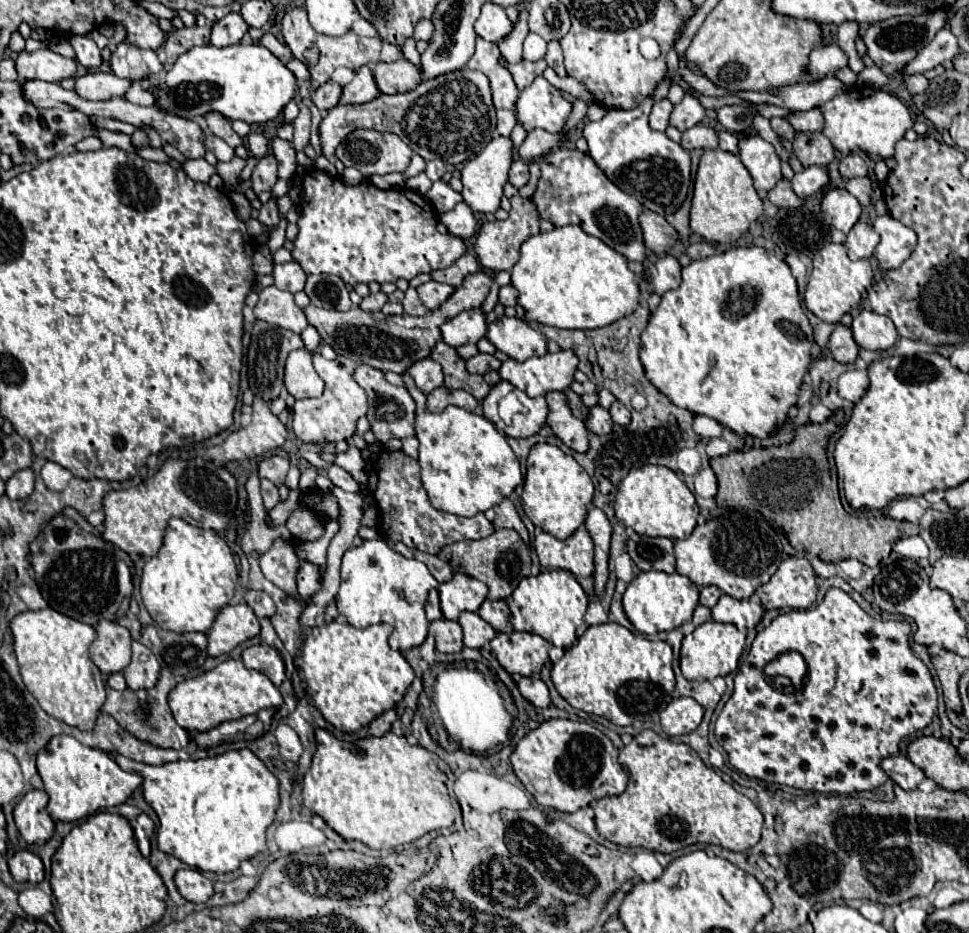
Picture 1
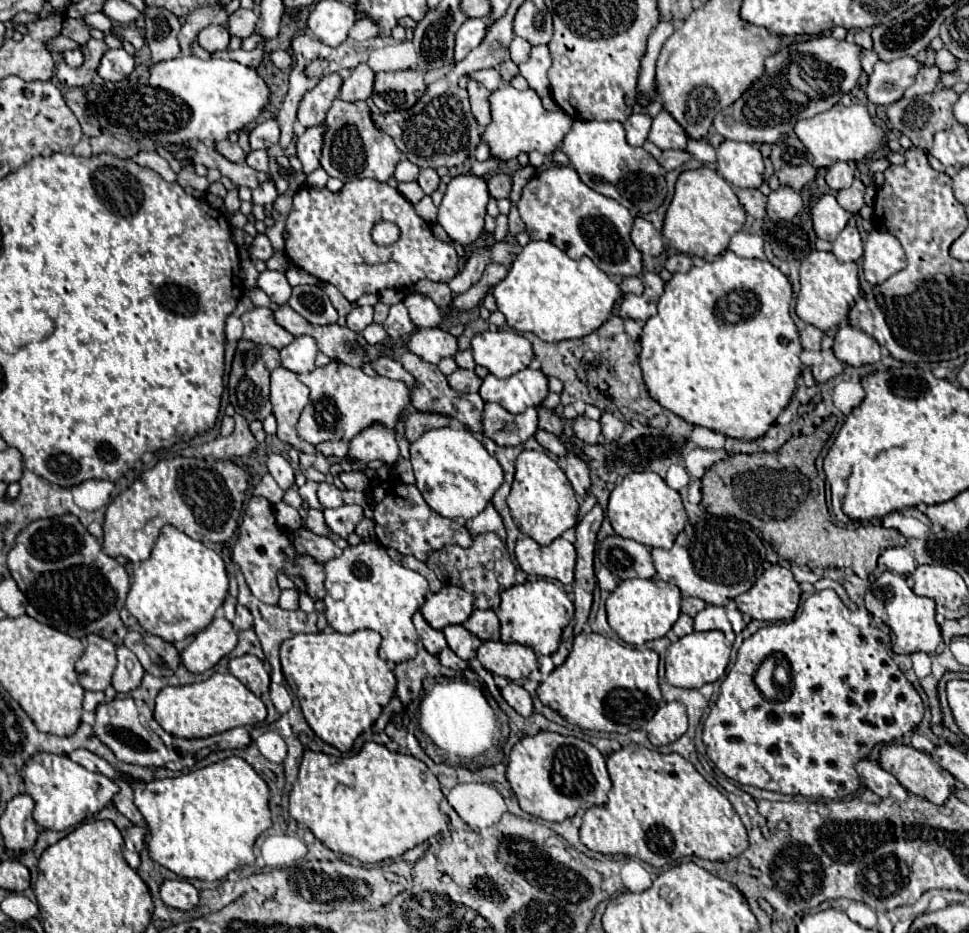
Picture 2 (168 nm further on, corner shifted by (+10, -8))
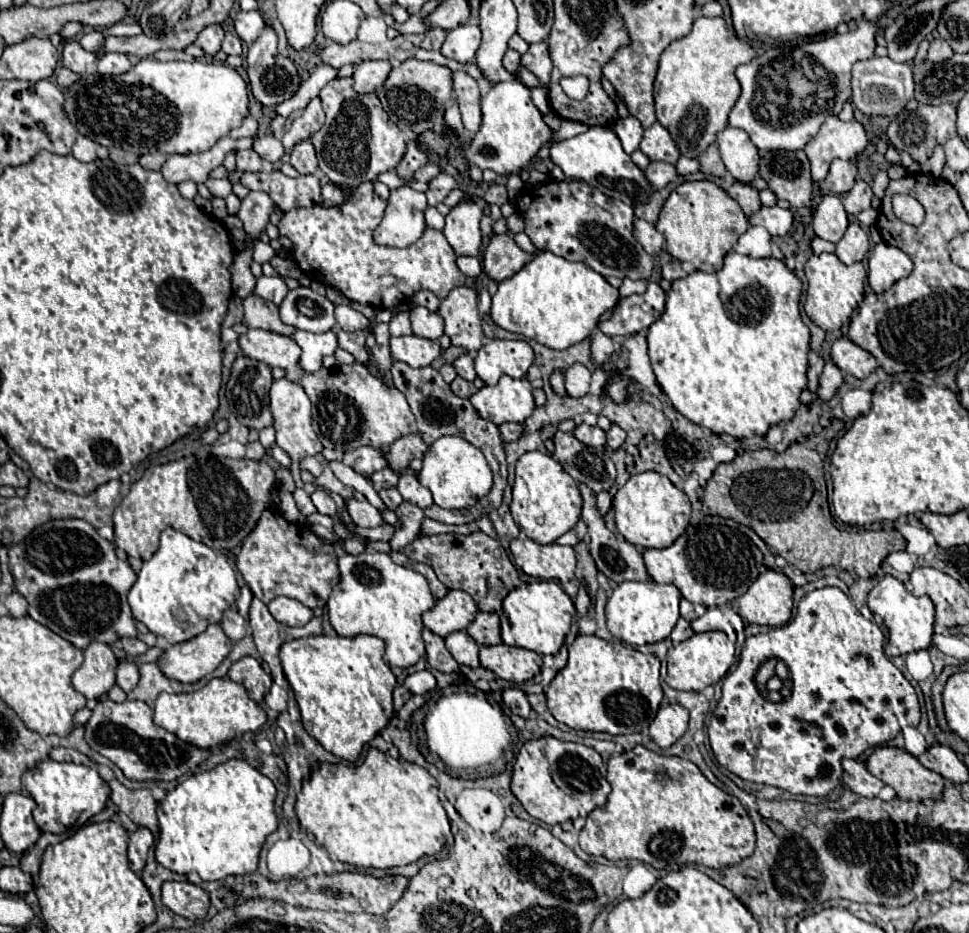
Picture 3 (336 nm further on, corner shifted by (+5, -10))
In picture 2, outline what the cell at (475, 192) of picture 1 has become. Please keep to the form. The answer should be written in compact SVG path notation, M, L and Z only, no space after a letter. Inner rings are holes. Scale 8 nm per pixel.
M468 173L468 175L458 175L448 183L448 189L442 197L442 203L438 207L438 223L442 229L448 233L448 237L454 243L460 245L470 245L474 243L480 233L484 231L484 217L486 217L486 205L488 205L488 187L486 181Z

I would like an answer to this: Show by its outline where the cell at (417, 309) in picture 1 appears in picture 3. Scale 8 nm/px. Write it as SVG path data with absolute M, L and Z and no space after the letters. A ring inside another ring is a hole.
M401 311L397 313L391 323L389 323L389 331L393 337L401 337L401 335L411 335L411 321L409 321L409 311Z

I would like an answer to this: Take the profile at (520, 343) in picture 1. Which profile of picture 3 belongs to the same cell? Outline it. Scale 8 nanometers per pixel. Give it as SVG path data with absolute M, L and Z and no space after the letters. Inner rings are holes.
M491 339L475 355L475 371L487 385L495 385L501 375L525 377L535 355L523 339Z

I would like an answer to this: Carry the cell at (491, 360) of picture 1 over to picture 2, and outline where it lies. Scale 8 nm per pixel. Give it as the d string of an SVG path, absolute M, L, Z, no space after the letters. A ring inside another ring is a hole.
M456 369L450 377L448 377L448 383L454 391L460 391L460 393L476 393L480 389L480 383L482 379L474 373L474 371L468 371L468 369Z

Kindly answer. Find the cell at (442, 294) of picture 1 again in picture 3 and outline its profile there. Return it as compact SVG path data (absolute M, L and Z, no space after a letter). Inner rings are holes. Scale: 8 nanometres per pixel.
M413 307L411 309L411 325L413 325L415 335L435 341L443 335L445 321L441 319L439 313L429 311L427 307Z

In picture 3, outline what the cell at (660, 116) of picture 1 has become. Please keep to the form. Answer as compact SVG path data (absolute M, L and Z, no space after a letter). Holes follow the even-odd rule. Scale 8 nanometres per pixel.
M633 115L625 117L625 119L619 119L615 125L611 125L613 131L617 133L617 137L621 139L623 143L623 149L625 153L633 153L635 149L639 149L639 143L643 139L643 125L639 123L639 119L635 119Z

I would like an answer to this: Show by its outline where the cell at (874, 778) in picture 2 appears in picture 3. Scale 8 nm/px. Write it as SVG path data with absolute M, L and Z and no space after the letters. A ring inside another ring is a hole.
M843 759L841 761L845 767L845 775L843 775L843 785L847 789L851 789L853 793L859 793L863 797L877 797L879 791L885 787L885 783L881 779L877 779L875 775L871 775L865 767L863 761L855 761L855 759Z

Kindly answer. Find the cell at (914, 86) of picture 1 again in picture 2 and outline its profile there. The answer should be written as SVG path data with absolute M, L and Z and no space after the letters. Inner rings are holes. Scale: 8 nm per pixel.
M920 65L920 73L916 75L916 83L904 93L904 97L916 97L922 93L930 93L938 85L940 69L936 65Z

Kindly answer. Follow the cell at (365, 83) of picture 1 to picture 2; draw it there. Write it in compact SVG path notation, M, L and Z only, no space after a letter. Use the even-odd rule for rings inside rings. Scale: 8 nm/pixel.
M360 63L358 67L354 67L350 71L350 77L344 79L342 89L340 89L340 97L344 101L370 99L372 85L374 85L374 77L376 77L376 73L366 63Z

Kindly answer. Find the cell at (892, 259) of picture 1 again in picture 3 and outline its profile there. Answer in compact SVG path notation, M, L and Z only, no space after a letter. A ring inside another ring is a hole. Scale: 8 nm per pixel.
M877 243L869 257L869 285L875 293L887 291L893 283L907 277L913 271L913 261L899 247Z

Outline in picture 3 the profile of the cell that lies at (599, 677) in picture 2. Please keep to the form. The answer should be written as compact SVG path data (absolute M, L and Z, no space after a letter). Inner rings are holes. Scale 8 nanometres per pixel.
M577 635L573 645L569 645L567 665L549 683L545 695L553 717L571 729L603 731L609 735L641 733L653 723L663 699L659 659L621 641Z

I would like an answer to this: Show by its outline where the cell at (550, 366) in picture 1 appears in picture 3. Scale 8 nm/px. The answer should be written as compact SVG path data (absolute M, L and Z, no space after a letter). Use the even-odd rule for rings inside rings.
M503 375L497 385L481 387L475 395L469 397L469 401L481 415L497 425L505 421L523 423L535 409L533 387L527 377L513 379L509 375Z

